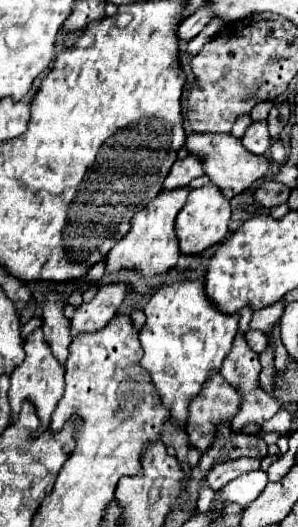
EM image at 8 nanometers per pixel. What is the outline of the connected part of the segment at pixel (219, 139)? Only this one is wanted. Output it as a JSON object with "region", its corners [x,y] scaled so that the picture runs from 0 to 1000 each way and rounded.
{"region":[[[638,252],[624,264],[624,283],[638,290],[658,290],[685,302],[685,328],[711,340],[718,351],[745,359],[745,366],[779,378],[785,370],[812,366],[819,359],[846,355],[852,343],[879,340],[906,324],[906,306],[886,294],[852,294],[812,279],[812,268],[799,260],[772,256],[705,256],[705,252]]]}

